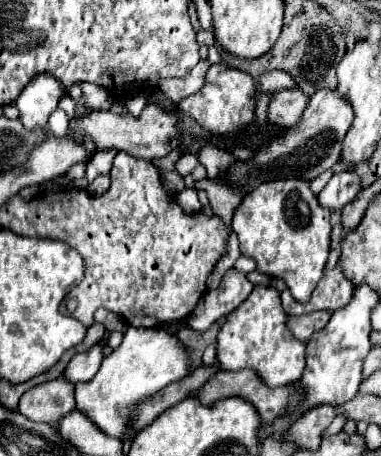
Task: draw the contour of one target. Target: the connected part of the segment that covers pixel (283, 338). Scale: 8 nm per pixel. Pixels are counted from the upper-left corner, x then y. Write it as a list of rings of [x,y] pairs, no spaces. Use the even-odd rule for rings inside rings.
[[[257,285],[251,295],[227,315],[217,335],[217,361],[223,371],[253,369],[267,387],[293,385],[305,369],[305,343],[293,339],[287,325],[287,315],[281,307],[279,291]]]

